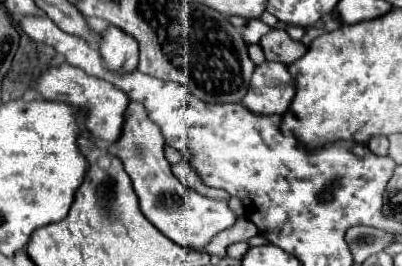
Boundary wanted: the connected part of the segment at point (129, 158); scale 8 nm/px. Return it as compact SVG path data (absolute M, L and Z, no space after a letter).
M130 101L126 123L122 137L110 145L110 153L114 153L132 179L134 191L140 199L140 211L144 217L168 239L186 247L186 249L202 249L214 235L234 225L236 217L230 211L226 201L216 201L198 195L196 191L184 187L174 173L170 171L170 163L164 159L164 139L160 129L148 119L144 107L136 101Z

